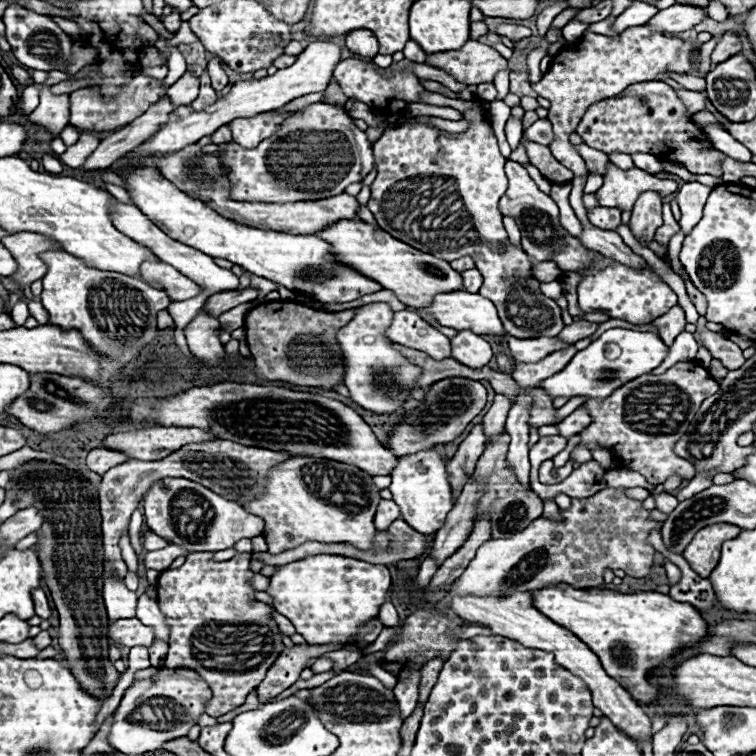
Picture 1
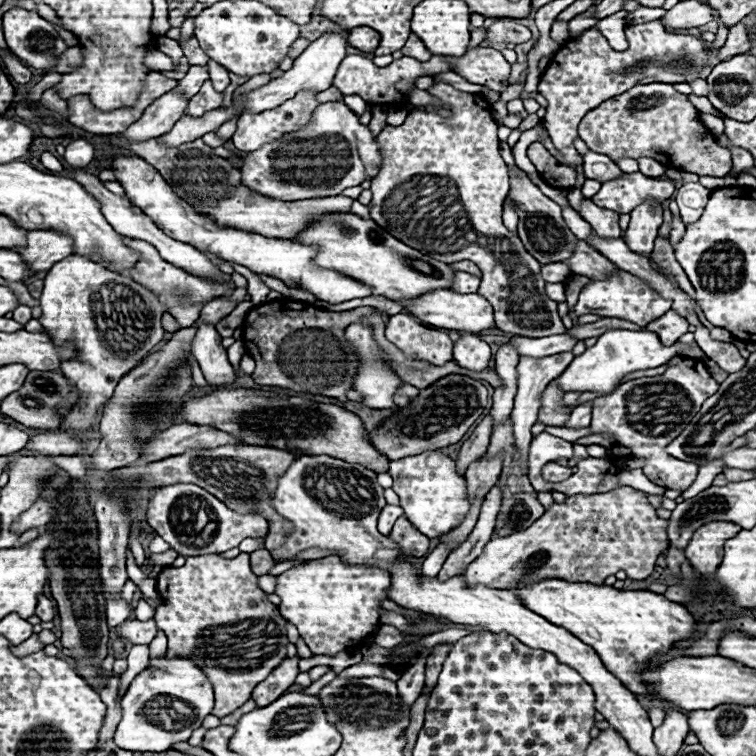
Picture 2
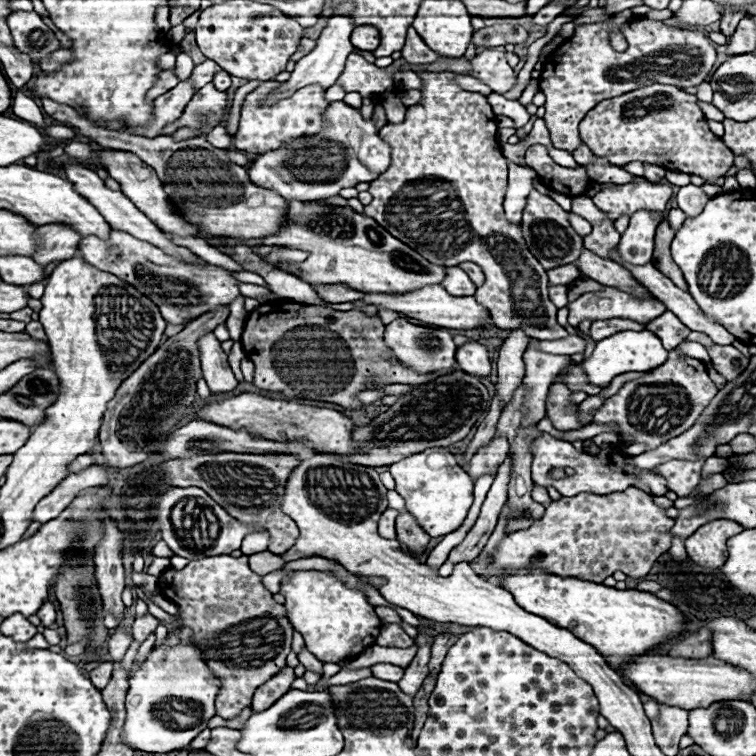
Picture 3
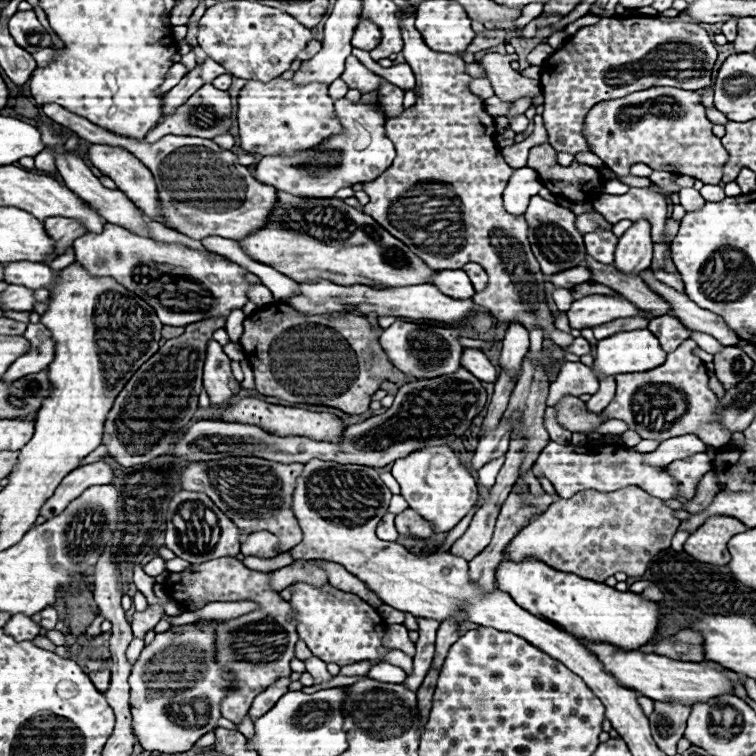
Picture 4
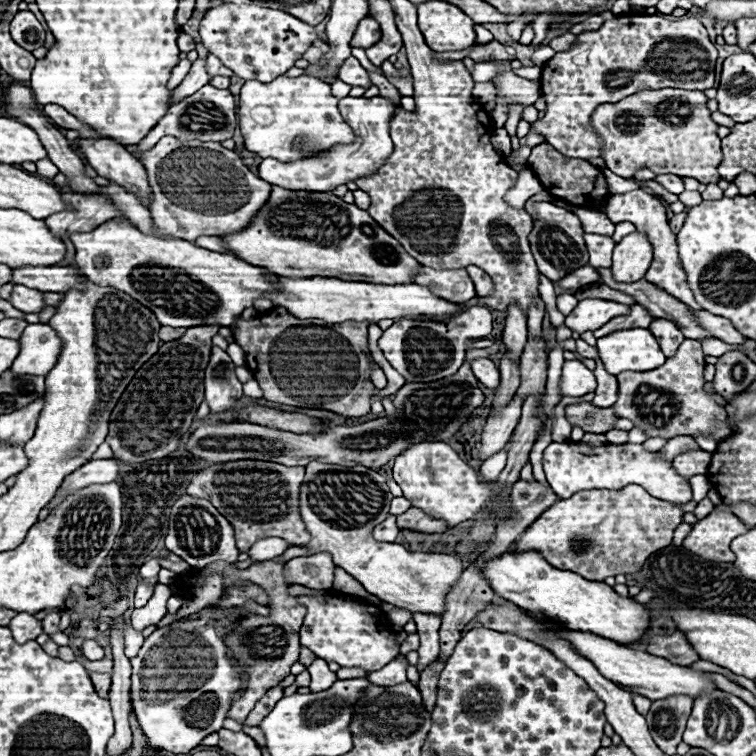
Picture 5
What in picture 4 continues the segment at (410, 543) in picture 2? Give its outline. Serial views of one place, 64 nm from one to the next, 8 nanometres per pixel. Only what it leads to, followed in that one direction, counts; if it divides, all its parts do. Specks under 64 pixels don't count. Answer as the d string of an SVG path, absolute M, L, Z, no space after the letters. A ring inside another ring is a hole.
M404 510L396 516L396 528L402 536L418 536L418 538L430 538L434 534L434 524L422 520L422 516L414 510Z

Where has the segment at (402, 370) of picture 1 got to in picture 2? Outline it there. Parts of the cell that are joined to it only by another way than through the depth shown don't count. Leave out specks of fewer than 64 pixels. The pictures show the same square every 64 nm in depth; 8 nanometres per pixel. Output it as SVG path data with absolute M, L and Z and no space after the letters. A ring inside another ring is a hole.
M350 324L346 328L346 340L356 348L360 358L360 370L354 380L354 390L364 394L364 402L370 408L396 408L392 396L402 380L388 370L386 356L372 338L372 328L366 324Z

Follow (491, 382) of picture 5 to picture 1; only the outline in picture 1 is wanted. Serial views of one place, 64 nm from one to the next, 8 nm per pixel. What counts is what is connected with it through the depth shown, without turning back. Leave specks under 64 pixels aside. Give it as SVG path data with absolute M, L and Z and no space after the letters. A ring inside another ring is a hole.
M460 330L452 338L452 358L462 362L464 366L482 368L490 362L492 350L490 350L490 344L482 336L470 330Z

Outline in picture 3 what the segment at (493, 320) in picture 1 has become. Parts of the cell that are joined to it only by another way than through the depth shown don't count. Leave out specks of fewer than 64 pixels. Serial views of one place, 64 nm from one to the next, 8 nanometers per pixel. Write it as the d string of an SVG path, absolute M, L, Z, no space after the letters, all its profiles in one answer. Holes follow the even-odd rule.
M424 286L406 294L372 294L364 292L362 302L372 304L376 308L394 310L398 314L406 314L408 318L422 320L426 324L442 326L442 328L454 328L454 330L470 330L470 328L482 328L490 322L490 314L484 306L480 306L474 296L450 296L442 286Z

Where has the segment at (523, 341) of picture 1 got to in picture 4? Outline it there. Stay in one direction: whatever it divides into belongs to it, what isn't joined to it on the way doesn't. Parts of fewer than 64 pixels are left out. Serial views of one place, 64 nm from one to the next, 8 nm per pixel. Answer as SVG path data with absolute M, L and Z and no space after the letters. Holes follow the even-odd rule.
M578 336L578 338L574 338L572 346L566 348L564 352L572 352L572 354L576 354L576 356L586 356L586 354L592 352L592 346L590 346L582 336Z

